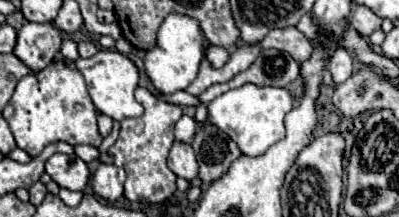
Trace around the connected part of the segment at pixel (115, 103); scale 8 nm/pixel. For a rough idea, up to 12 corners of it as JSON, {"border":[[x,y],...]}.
{"border":[[118,50],[74,64],[96,110],[112,120],[144,112],[138,68]]}

